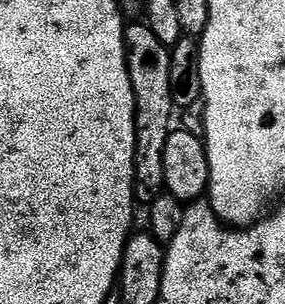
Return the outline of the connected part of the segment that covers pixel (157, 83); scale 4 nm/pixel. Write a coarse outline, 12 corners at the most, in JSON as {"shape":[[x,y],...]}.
{"shape":[[128,25],[135,97],[135,200],[165,190],[165,140],[177,114],[171,52]]}

